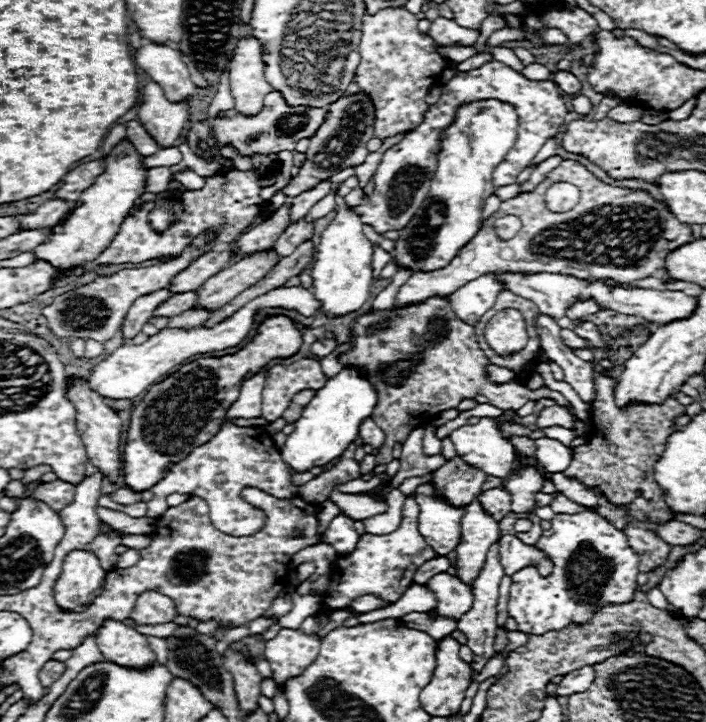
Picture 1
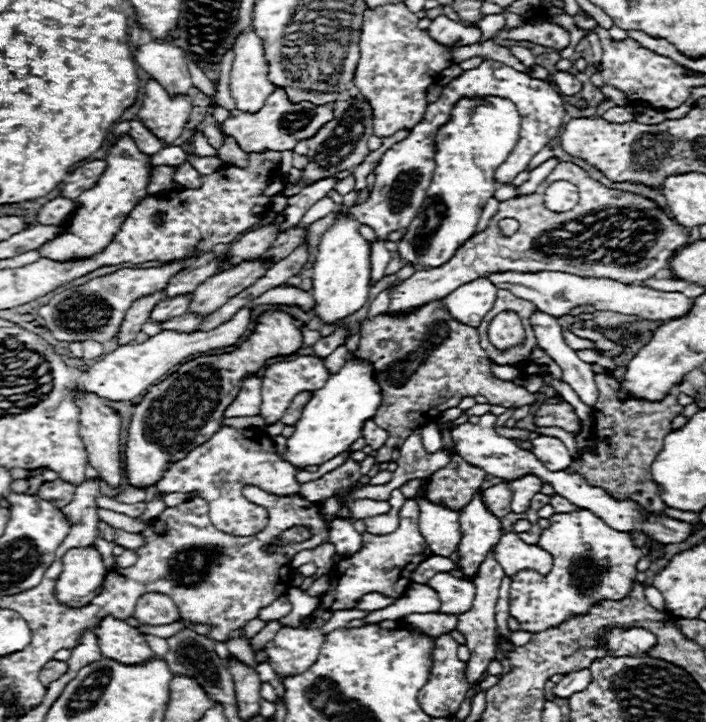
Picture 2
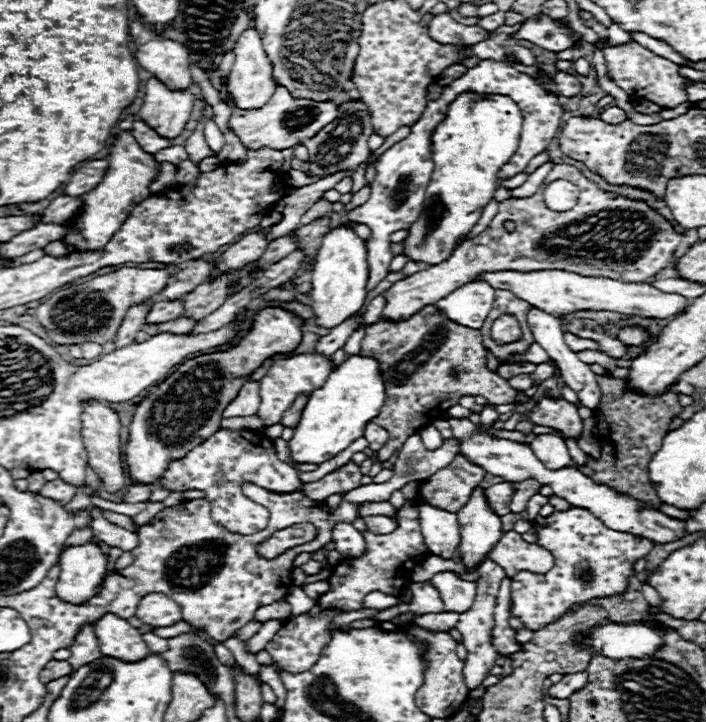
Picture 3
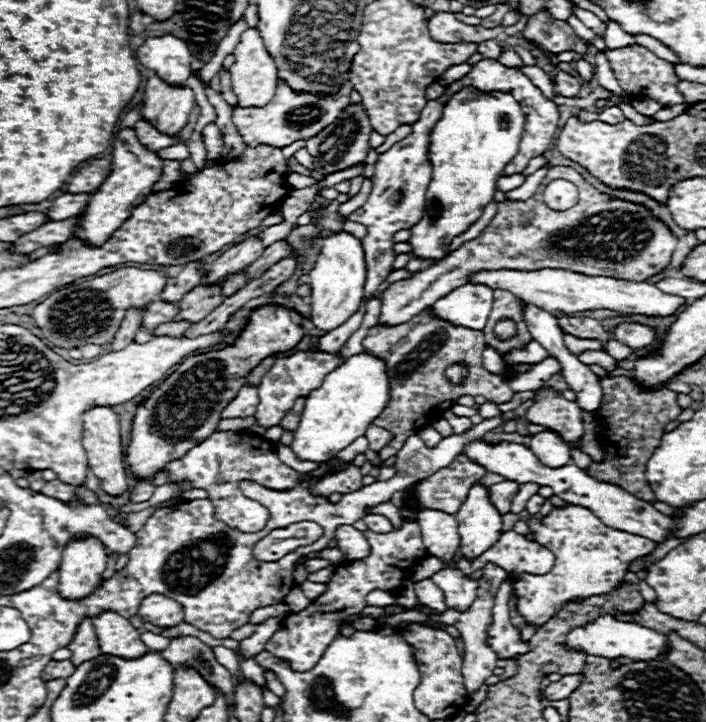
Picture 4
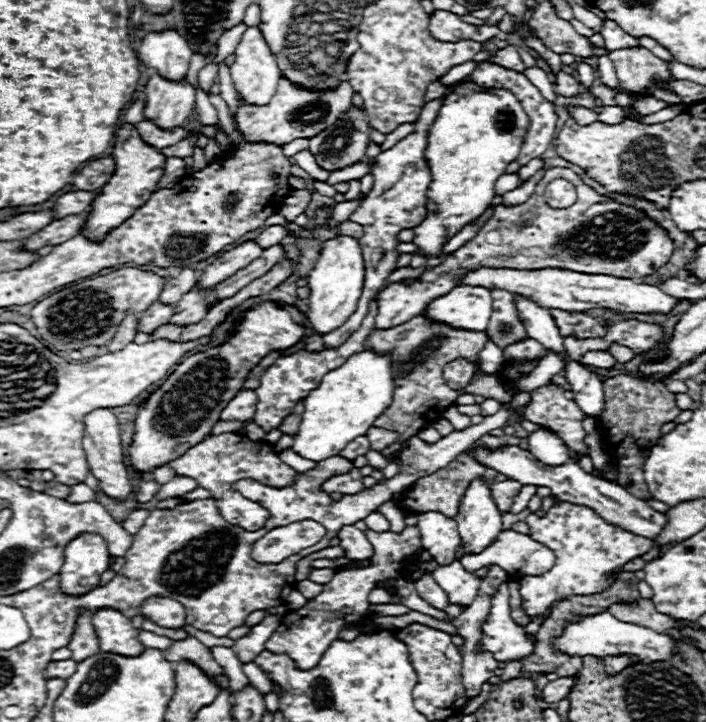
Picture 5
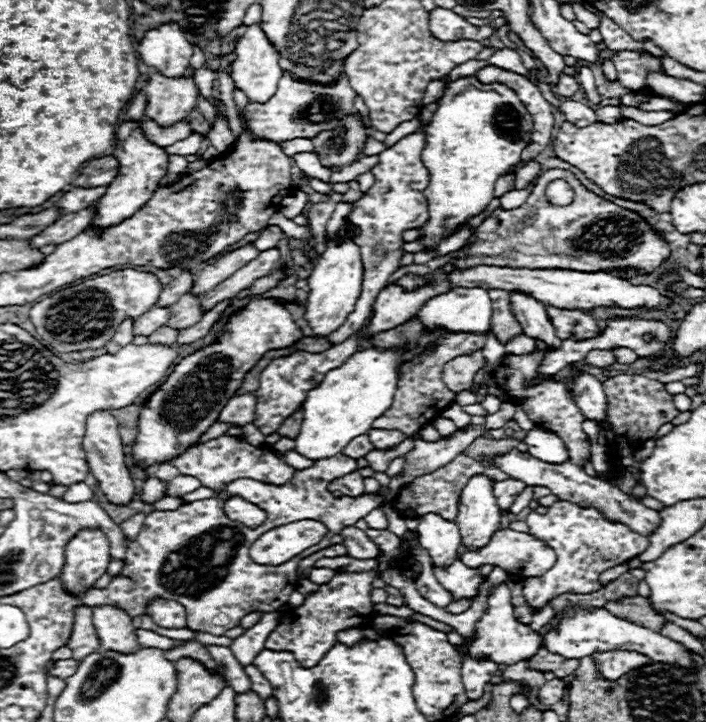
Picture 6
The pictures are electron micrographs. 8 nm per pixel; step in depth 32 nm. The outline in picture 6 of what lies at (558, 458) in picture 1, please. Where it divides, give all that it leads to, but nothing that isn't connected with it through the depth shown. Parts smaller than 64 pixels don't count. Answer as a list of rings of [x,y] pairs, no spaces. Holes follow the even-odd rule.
[[[534,428],[528,432],[524,442],[528,444],[528,452],[542,462],[554,462],[554,464],[568,462],[568,450],[564,442],[550,430]]]

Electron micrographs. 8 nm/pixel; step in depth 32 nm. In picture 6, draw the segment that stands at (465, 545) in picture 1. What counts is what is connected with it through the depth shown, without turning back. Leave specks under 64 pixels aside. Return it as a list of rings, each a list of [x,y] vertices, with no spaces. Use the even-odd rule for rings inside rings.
[[[484,474],[474,476],[460,496],[460,510],[456,524],[462,530],[462,546],[478,550],[490,542],[490,536],[500,530],[502,510],[492,494],[492,480]]]

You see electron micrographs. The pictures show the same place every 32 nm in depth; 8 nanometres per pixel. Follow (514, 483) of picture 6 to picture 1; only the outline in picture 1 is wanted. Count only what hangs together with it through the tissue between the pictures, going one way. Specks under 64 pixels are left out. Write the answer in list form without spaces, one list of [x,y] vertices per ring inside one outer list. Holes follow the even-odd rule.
[[[492,488],[478,496],[478,502],[494,520],[502,520],[510,512],[510,494],[504,488]]]

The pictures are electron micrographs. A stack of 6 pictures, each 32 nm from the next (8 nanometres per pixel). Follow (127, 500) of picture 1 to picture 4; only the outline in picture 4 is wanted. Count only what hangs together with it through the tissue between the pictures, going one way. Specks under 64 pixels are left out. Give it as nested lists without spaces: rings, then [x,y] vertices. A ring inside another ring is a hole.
[[[138,482],[138,484],[132,486],[130,492],[128,492],[128,494],[130,494],[130,502],[146,502],[146,500],[150,500],[152,492],[154,492],[152,482]]]

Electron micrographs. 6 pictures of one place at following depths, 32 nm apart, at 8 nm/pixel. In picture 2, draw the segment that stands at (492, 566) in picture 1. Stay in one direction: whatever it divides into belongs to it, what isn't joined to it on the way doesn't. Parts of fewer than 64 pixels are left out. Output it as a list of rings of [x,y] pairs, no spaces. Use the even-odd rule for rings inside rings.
[[[494,548],[488,552],[484,564],[478,570],[478,576],[474,578],[476,584],[476,596],[474,596],[474,604],[472,608],[458,617],[456,629],[464,634],[466,638],[466,646],[472,652],[472,658],[468,660],[468,668],[466,668],[466,676],[468,682],[474,684],[478,682],[478,678],[482,676],[482,672],[486,670],[486,666],[490,664],[490,660],[496,658],[496,600],[498,600],[498,588],[500,588],[500,580],[504,578],[504,570],[502,566],[496,562],[494,558]]]

